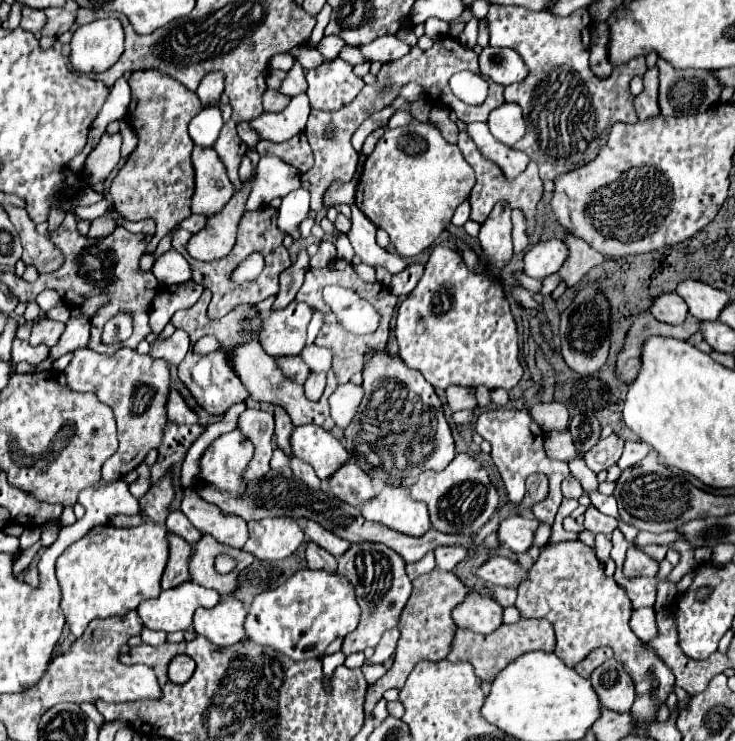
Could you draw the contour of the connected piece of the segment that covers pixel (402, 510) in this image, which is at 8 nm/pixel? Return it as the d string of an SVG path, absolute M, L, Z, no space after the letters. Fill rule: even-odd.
M386 485L378 497L362 507L362 517L410 537L422 537L426 531L432 529L426 505L414 501L408 489L402 487Z

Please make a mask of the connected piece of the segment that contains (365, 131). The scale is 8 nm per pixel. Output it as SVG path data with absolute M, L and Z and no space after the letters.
M386 107L386 109L378 111L378 113L370 115L370 117L358 127L358 131L352 135L352 147L354 147L356 151L360 151L364 139L366 139L372 131L376 131L376 129L380 129L380 127L386 127L388 121L390 121L390 117L392 117L394 113L396 113L394 107Z

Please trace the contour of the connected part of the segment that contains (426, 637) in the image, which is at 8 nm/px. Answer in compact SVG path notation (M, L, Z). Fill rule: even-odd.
M434 569L428 575L422 575L418 579L414 579L414 589L412 595L400 615L398 621L398 629L400 629L400 639L398 639L398 647L396 647L396 655L394 655L394 665L388 669L388 673L378 679L366 695L366 703L364 703L364 713L372 715L374 705L378 703L378 697L386 691L386 689L400 689L406 683L408 673L414 669L414 665L418 661L442 661L446 659L448 651L450 651L450 641L454 637L457 630L452 620L452 609L464 601L466 593L470 593L472 589L466 587L454 573L448 571L440 571Z

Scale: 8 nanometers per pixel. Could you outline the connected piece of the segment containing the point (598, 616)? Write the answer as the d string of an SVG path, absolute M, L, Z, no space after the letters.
M564 541L548 545L540 559L530 567L530 577L518 587L516 607L522 619L548 619L556 631L556 655L574 667L592 649L612 647L616 659L624 663L624 669L636 683L636 701L632 705L632 717L648 721L656 717L660 703L666 701L674 689L672 671L644 647L644 643L630 631L628 619L632 615L630 599L626 591L604 575L604 565L596 557L594 549L582 541Z

